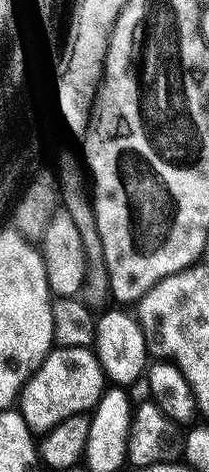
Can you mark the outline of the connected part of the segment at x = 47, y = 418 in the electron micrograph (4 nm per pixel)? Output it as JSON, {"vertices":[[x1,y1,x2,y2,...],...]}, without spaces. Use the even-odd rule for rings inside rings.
{"vertices":[[55,347,22,386,16,408,22,414,24,423,28,423,30,432,41,435,47,433,52,427,64,423,64,419,72,419,72,415,89,414,98,406,102,392,107,388,108,382,102,374,98,356,93,348]]}

